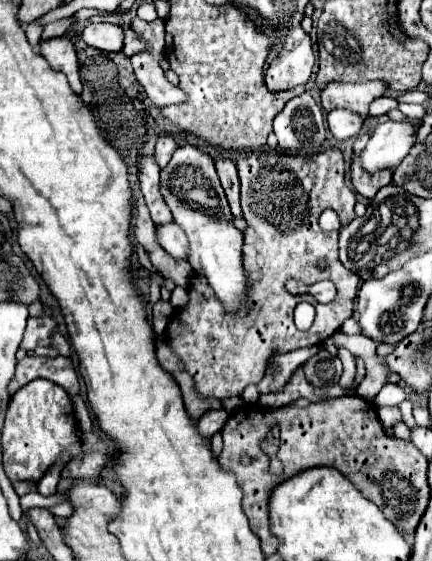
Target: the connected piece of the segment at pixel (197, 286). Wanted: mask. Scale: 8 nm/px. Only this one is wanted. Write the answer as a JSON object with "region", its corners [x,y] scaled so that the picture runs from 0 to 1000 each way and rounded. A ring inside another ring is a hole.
{"region":[[[755,266],[718,280],[653,276],[639,269],[565,273],[546,283],[546,298],[560,330],[560,380],[574,398],[560,440],[565,480],[574,487],[574,544],[546,561],[523,558],[477,497],[449,490],[435,508],[435,547],[403,554],[384,586],[394,622],[449,676],[449,697],[509,715],[560,704],[574,686],[602,683],[616,647],[639,626],[741,615],[769,601],[815,561],[833,504],[833,494],[806,483],[782,462],[787,412],[750,415],[736,405],[736,383],[750,373],[773,373],[792,405],[824,387],[824,351],[796,323],[796,283],[782,266]],[[741,462],[755,465],[755,476],[736,476]],[[671,497],[704,508],[764,497],[778,504],[782,526],[769,540],[745,544],[718,522],[667,522],[662,501]],[[694,537],[731,547],[731,569],[713,590],[690,590],[676,569],[681,547]]]}

